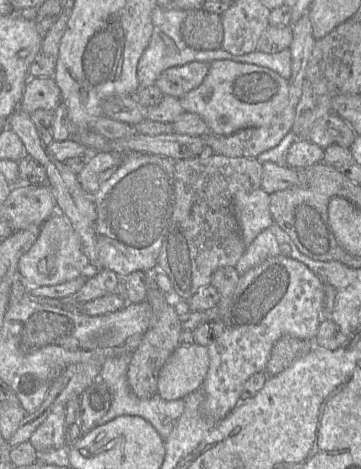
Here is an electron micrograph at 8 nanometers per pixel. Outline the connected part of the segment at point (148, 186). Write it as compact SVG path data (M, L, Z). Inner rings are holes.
M126 153L118 169L93 194L97 212L95 221L97 249L104 269L112 270L123 278L135 271L145 272L157 267L163 239L168 232L175 208L174 165L175 160L165 156Z

